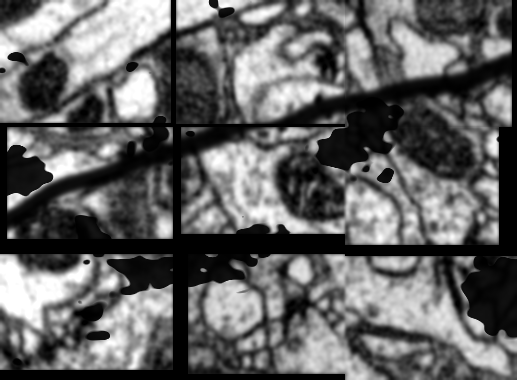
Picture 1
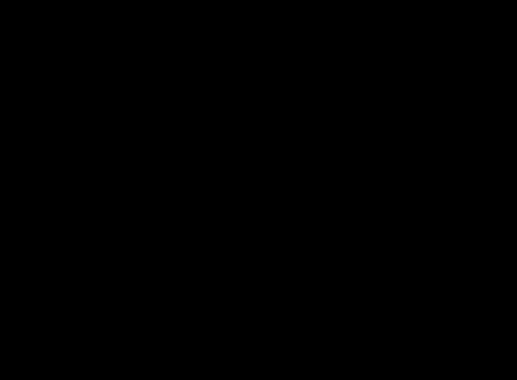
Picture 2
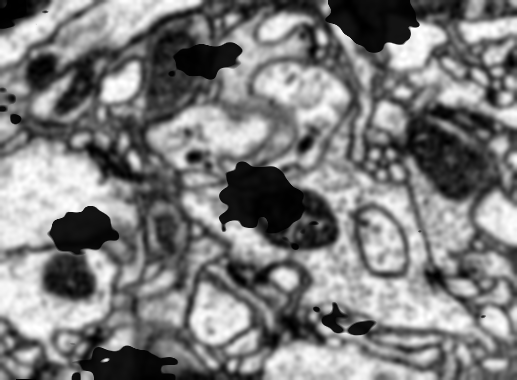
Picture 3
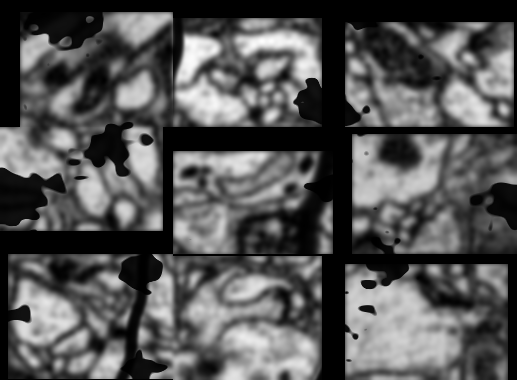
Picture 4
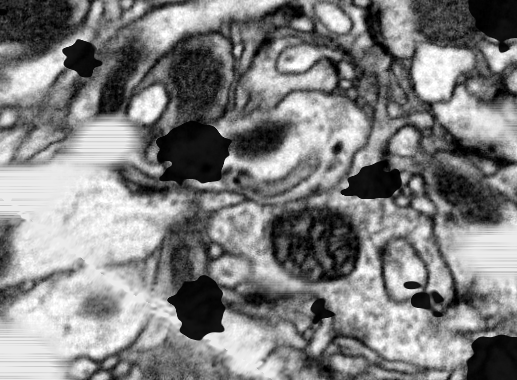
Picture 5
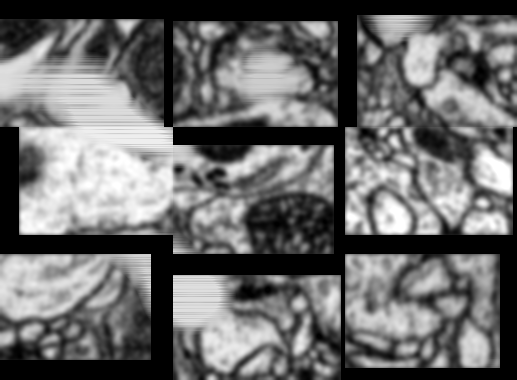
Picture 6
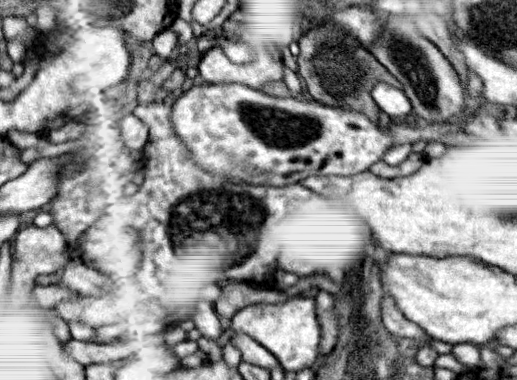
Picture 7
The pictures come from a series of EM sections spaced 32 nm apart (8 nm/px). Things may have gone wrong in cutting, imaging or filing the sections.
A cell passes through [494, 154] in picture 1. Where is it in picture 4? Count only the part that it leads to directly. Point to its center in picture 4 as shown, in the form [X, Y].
[470, 58]

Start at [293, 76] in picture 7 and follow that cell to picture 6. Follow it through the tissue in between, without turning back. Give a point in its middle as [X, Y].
[206, 92]

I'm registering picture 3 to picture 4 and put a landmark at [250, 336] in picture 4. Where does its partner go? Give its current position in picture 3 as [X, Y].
[281, 82]

